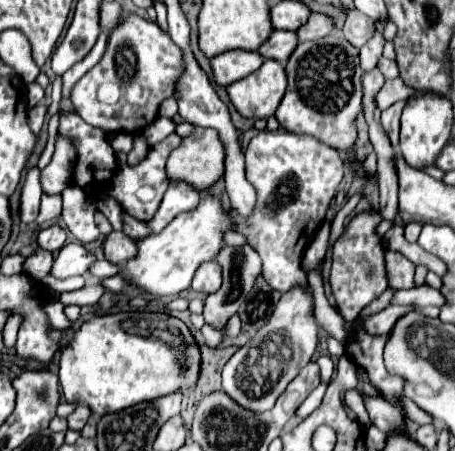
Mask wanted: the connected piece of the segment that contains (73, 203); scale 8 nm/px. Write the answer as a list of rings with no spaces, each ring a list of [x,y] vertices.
[[[69,185],[62,191],[61,217],[71,234],[82,241],[90,243],[98,237],[98,227],[94,223],[96,201],[90,199],[80,187]]]

